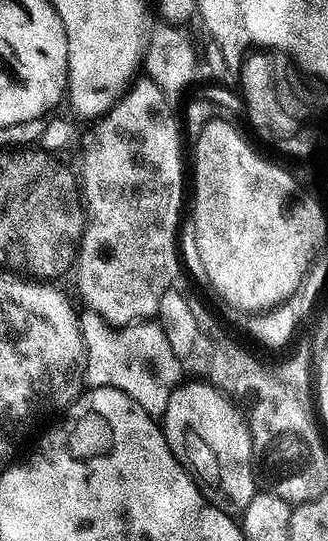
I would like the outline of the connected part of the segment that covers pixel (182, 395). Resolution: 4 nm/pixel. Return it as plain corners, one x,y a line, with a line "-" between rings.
209,381
185,382
174,387
166,410
160,415
160,425
162,433
166,436
166,443
179,462
190,471
190,477
197,482
202,494
210,501
210,505
231,516
241,515
256,493
256,463
250,423
244,417
243,411
241,414
230,403
233,401
215,386
210,385

